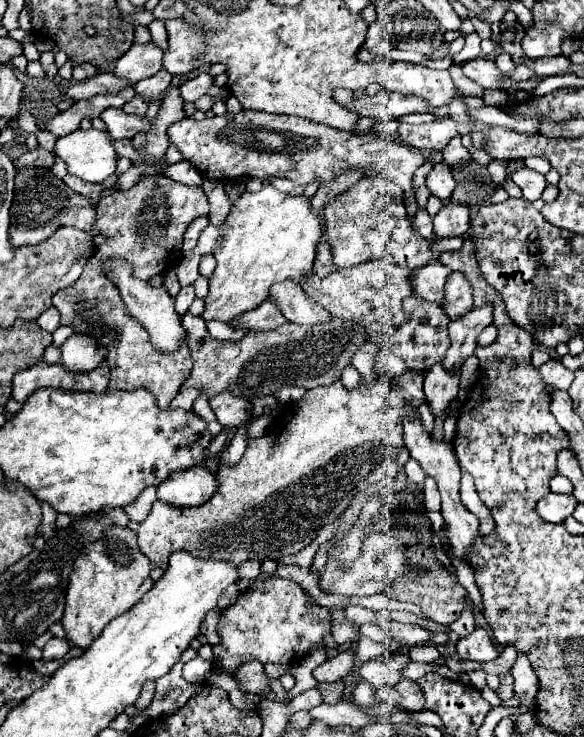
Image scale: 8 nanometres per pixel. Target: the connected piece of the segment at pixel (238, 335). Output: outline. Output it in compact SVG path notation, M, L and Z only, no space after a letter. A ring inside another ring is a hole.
M206 321L206 324L210 336L219 341L235 342L237 340L241 340L245 335L245 332L242 330L235 330L234 328L231 328L229 324L221 321Z

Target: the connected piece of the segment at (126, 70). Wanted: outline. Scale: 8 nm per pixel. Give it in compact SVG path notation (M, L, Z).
M133 44L115 64L113 74L127 80L129 84L137 84L143 78L149 78L161 70L163 52L153 44Z

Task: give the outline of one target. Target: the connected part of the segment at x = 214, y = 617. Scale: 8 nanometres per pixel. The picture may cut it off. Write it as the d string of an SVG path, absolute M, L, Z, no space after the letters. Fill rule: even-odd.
M213 608L205 616L205 636L207 636L207 640L209 640L211 646L215 646L219 642L219 636L217 636L217 620L219 620L219 614L221 614L221 610L219 608Z

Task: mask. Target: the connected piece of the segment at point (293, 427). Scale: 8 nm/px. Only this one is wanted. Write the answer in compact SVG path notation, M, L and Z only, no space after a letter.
M409 370L395 382L377 380L363 392L359 388L345 390L339 380L331 386L307 390L299 402L285 410L283 428L271 428L265 436L247 440L247 452L237 464L219 464L219 488L211 500L195 508L175 508L157 500L145 522L137 528L139 548L151 560L151 566L159 566L163 570L167 568L169 554L175 550L187 550L199 558L211 556L229 560L233 564L241 564L249 558L263 562L265 558L281 560L297 554L325 524L349 506L357 492L387 476L395 476L395 458L403 446L403 406L411 402L417 408L425 400L423 374L425 372Z

